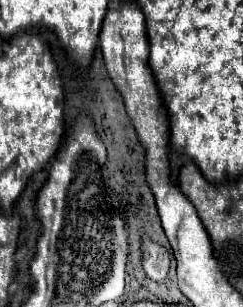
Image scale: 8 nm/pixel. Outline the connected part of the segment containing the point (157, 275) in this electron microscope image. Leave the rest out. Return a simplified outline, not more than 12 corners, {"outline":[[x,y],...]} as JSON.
{"outline":[[149,240],[143,242],[143,268],[155,282],[169,272],[169,252]]}

